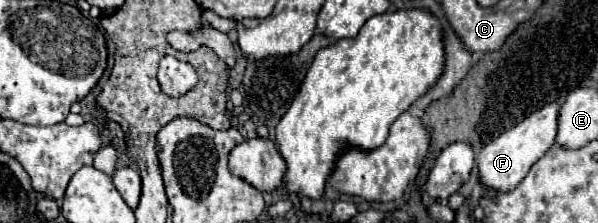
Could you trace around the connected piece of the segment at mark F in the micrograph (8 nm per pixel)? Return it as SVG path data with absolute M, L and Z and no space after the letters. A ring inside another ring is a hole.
M549 103L541 111L535 111L533 115L523 119L519 125L501 133L499 137L495 137L491 143L487 143L481 149L481 153L477 157L477 167L479 167L479 181L485 189L495 191L495 193L499 193L499 191L509 193L523 181L523 177L529 173L531 165L537 159L541 159L541 155L545 155L545 151L549 147L553 147L553 143L555 143L557 111L559 111L559 103Z

